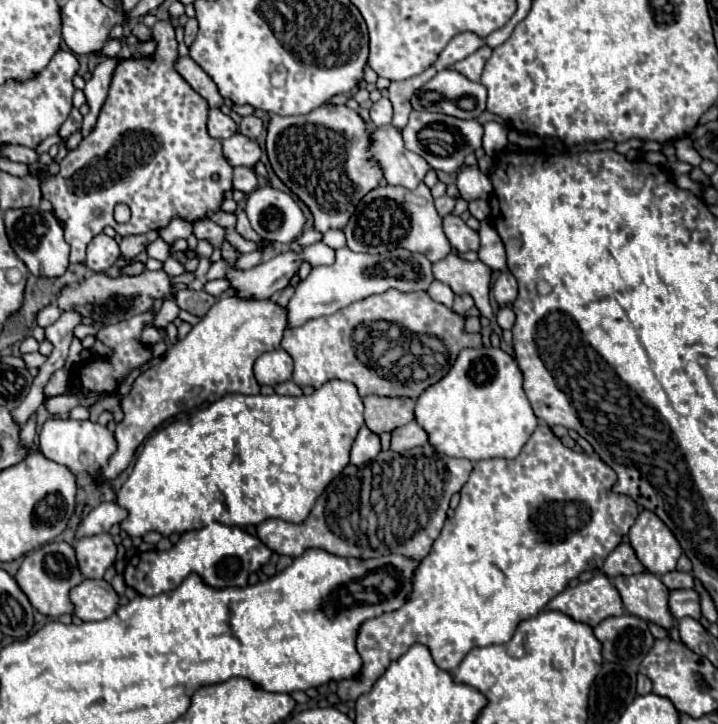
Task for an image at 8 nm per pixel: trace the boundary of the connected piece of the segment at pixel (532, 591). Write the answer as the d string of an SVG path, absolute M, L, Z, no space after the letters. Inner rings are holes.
M547 424L537 426L517 458L477 462L469 482L461 488L461 502L453 518L445 520L431 554L419 562L407 602L399 610L359 626L355 640L363 666L357 676L337 682L337 696L343 702L355 702L361 694L367 694L387 666L413 644L427 646L441 670L455 672L471 648L509 642L511 634L515 634L515 626L519 626L523 618L545 610L547 602L565 590L567 582L583 570L599 570L609 552L613 552L629 532L639 508L633 498L613 492L615 482L617 474L599 456L587 456L563 446Z

